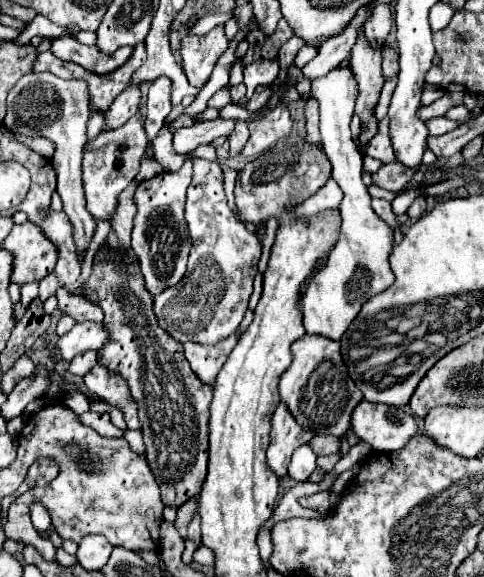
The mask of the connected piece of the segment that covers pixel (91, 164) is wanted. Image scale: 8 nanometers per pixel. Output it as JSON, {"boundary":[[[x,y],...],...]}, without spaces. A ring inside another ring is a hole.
{"boundary":[[[138,111],[132,115],[124,127],[112,131],[112,133],[100,133],[92,143],[84,147],[84,197],[86,197],[86,209],[88,213],[98,221],[108,221],[116,213],[118,195],[128,187],[130,181],[136,179],[140,171],[140,159],[148,147],[148,135],[144,131],[144,119]]]}

